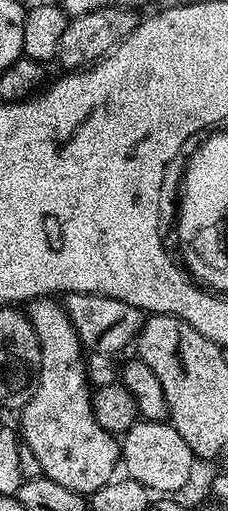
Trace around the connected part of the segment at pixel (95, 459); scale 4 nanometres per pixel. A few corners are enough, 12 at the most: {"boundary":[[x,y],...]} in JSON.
{"boundary":[[65,304],[24,312],[42,352],[20,410],[42,476],[89,495],[115,480],[119,438],[92,415]]}

